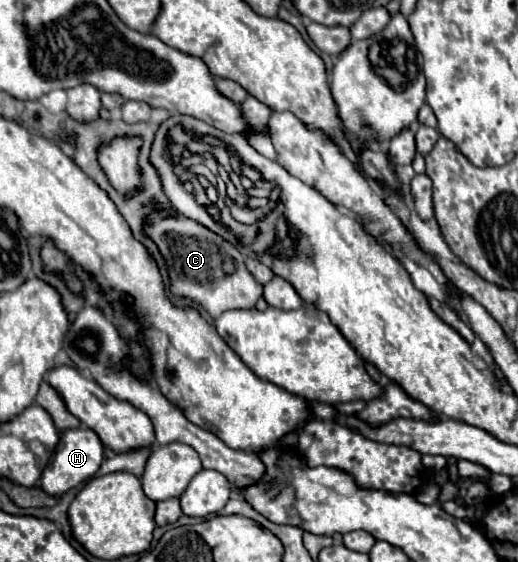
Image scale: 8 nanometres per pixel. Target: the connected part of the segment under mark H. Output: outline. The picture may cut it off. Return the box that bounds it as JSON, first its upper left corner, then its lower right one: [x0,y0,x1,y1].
[43,427,103,495]

